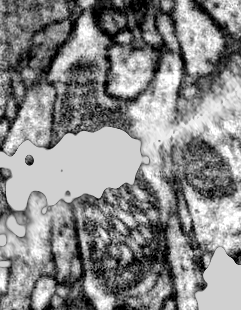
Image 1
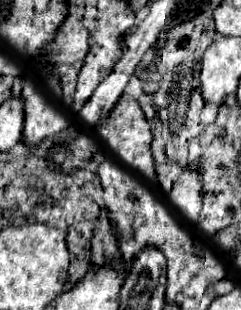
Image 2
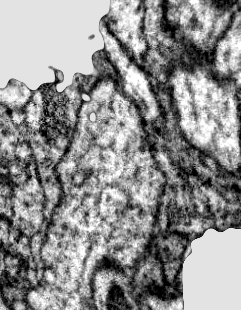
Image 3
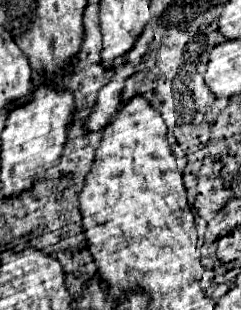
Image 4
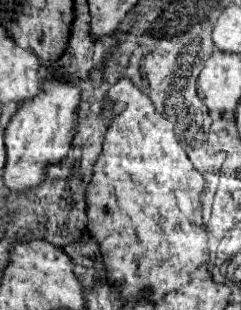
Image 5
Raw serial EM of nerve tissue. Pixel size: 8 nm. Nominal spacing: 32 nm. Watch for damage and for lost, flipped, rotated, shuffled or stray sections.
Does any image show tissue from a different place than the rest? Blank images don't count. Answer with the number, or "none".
1

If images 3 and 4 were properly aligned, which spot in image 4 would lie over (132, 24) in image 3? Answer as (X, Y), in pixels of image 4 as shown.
(111, 39)

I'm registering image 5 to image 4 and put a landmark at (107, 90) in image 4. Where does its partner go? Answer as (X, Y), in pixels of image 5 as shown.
(94, 70)

